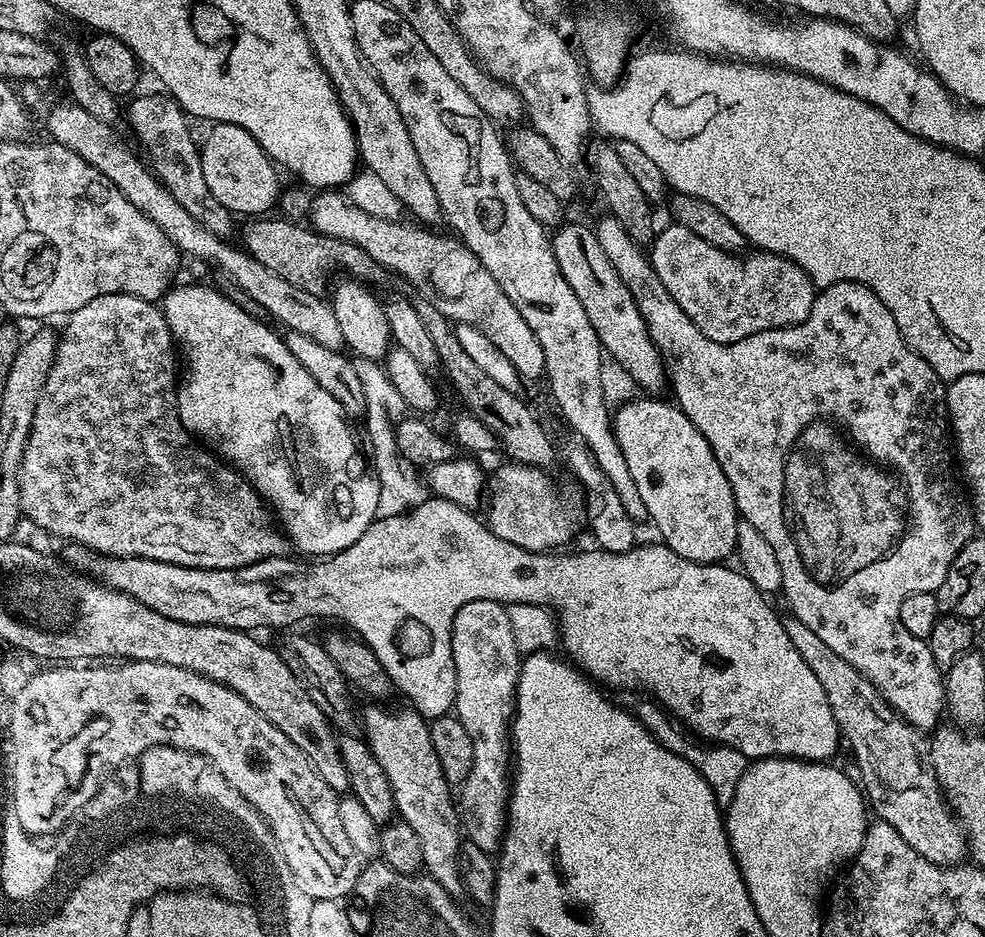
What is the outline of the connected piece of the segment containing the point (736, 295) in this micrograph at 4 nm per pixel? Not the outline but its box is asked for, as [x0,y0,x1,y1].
[650,222,817,344]

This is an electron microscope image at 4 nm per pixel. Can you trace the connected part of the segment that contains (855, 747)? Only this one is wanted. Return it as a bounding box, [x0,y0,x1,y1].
[802,640,966,865]

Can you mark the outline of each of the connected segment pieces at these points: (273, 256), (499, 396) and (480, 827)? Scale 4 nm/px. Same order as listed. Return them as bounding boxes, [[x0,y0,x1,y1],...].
[[242,218,386,296],[415,299,556,469],[452,600,522,854]]

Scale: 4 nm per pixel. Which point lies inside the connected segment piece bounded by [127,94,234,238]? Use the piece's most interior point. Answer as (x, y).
(173, 158)

